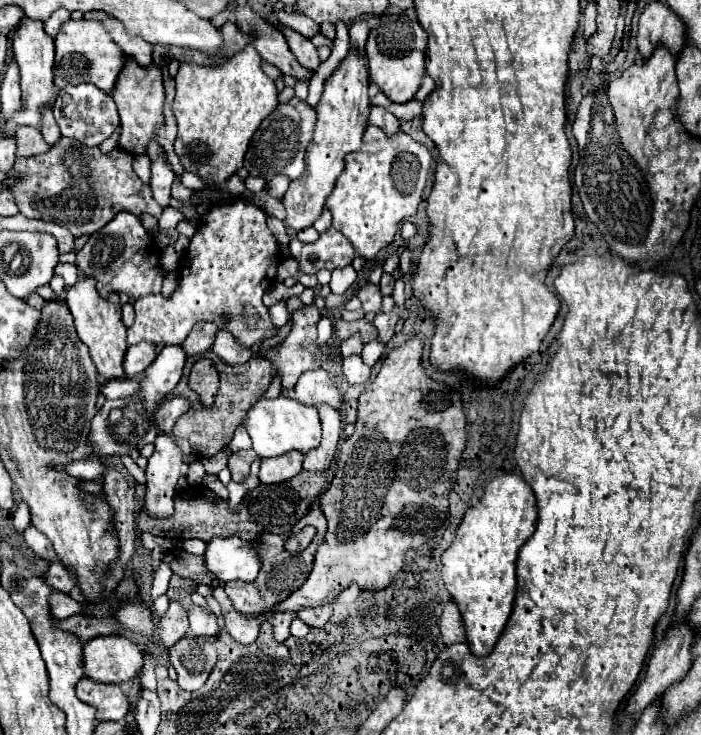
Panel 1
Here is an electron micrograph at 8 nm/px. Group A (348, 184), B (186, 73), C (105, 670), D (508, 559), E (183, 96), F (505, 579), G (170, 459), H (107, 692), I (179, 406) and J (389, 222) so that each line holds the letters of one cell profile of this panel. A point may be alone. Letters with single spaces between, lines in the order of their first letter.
A J
B E
C
D F
G
H
I

